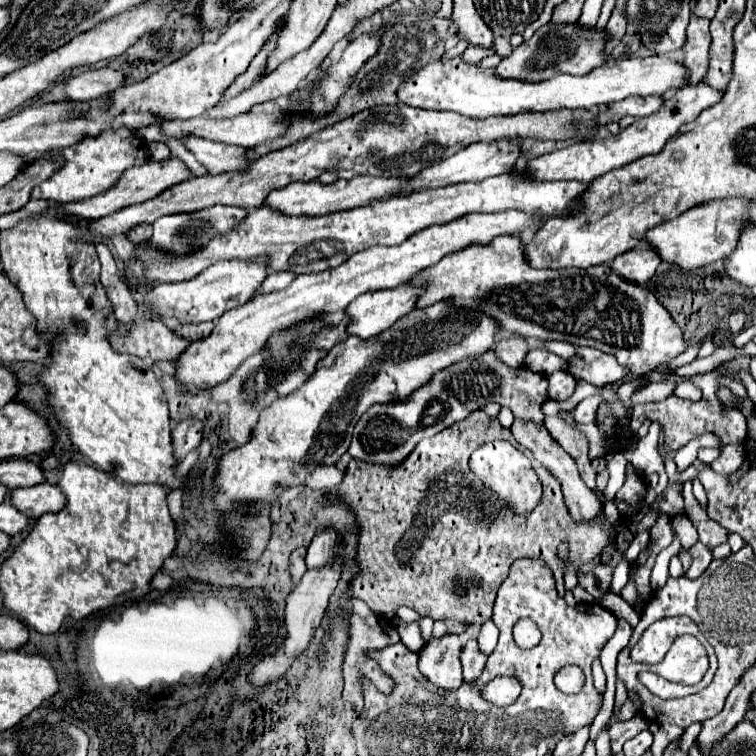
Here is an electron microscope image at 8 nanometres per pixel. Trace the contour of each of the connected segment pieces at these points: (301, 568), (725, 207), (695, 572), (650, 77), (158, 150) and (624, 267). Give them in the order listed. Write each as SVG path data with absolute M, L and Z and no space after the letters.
M298 547L292 555L290 555L290 575L292 575L292 583L296 585L302 575L306 573L306 563L304 563L304 557L306 557L306 547Z
M742 197L730 201L710 201L710 205L698 205L678 215L672 221L656 225L646 233L650 245L656 247L658 255L664 261L680 265L680 269L690 271L714 261L730 257L734 245L738 245L738 233L742 233L742 225L752 225L750 221L750 201L742 201Z
M696 545L694 547L694 555L692 557L694 557L694 561L692 561L686 577L688 579L698 579L708 569L708 565L710 565L713 557L710 555L710 549L708 547L702 547L702 545Z
M666 55L628 57L616 63L600 65L586 75L558 75L540 83L526 83L518 79L498 79L494 69L478 69L478 65L466 65L460 57L440 59L428 63L398 89L398 99L410 107L456 111L472 119L484 119L490 115L514 115L522 111L552 111L552 109L596 109L602 103L622 101L630 95L664 95L670 89L680 89L688 83L690 71Z
M150 143L148 145L148 159L150 161L164 161L170 157L170 149L164 143Z
M642 245L632 251L626 251L610 263L610 267L620 277L624 277L628 281L636 281L640 285L644 285L646 281L650 281L654 277L658 265L660 265L658 255L654 253L654 249L650 249L650 245Z

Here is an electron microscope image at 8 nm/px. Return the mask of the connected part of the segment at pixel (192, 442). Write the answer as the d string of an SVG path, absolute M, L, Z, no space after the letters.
M198 419L180 421L172 431L172 447L176 461L182 463L184 457L200 445L200 441L202 441L202 423Z

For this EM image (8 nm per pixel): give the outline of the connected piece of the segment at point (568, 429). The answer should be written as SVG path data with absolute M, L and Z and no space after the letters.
M558 415L554 417L544 417L544 427L550 431L550 435L576 459L578 469L580 469L580 477L582 481L594 489L594 479L596 479L596 471L592 469L590 461L588 461L588 441L582 433L578 433L578 429L574 425L564 423Z

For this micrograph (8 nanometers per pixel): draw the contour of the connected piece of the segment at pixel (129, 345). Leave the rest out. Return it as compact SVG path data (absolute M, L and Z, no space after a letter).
M134 321L130 327L130 337L122 339L110 337L116 351L128 351L144 359L152 361L174 361L182 349L186 349L188 341L176 337L162 321Z

